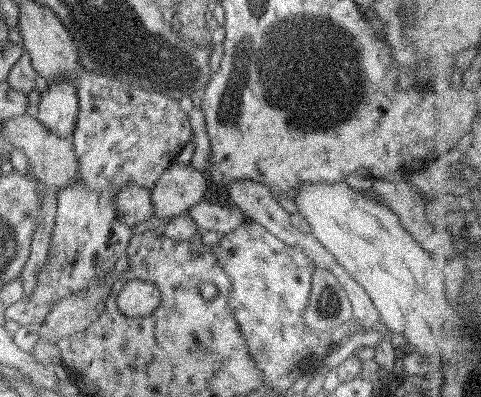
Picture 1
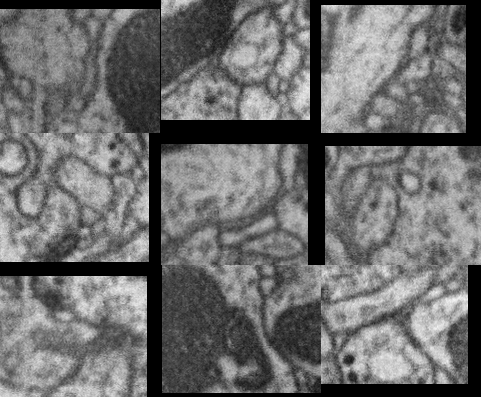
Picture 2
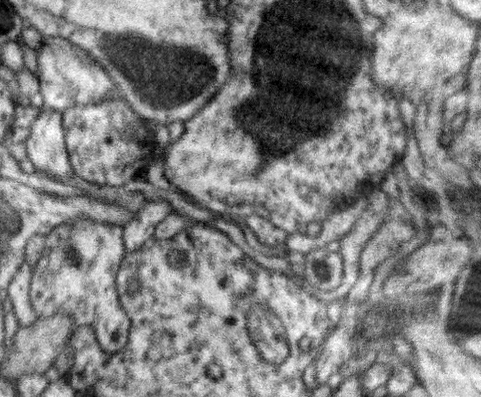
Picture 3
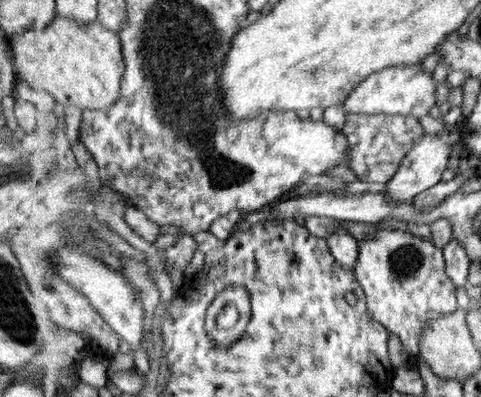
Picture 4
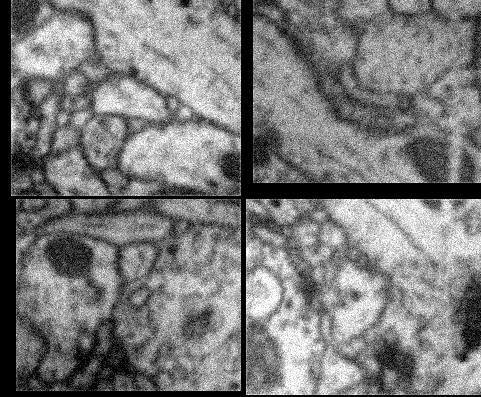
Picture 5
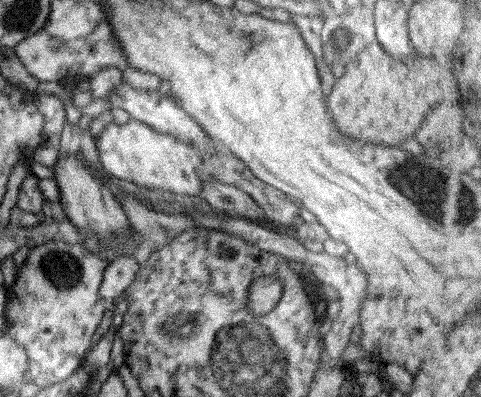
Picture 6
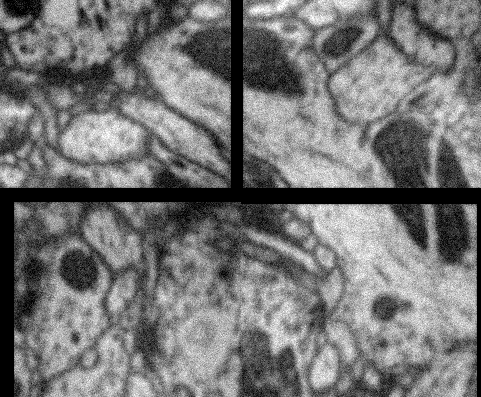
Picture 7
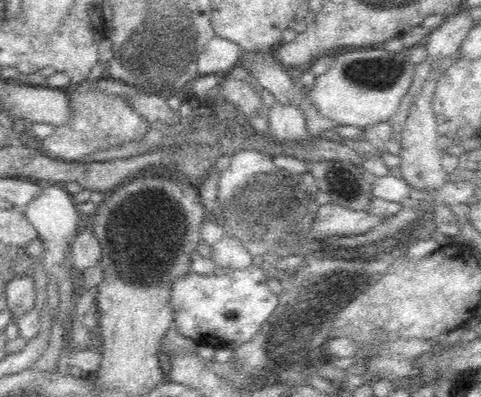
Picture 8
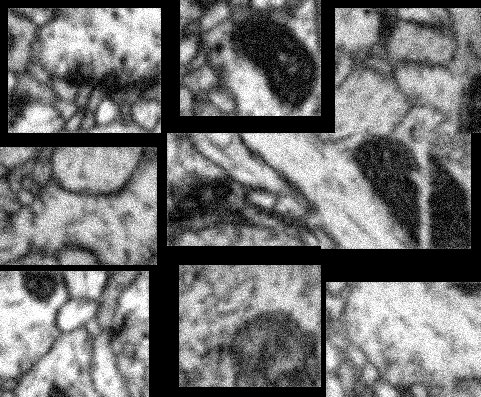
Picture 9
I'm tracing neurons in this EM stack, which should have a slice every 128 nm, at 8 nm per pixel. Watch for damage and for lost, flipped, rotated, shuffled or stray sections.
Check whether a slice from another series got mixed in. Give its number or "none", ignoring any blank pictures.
8

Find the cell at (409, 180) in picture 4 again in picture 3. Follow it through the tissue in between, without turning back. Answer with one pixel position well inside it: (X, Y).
(45, 148)

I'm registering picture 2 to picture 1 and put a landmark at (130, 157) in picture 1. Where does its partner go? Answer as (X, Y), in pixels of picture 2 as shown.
(343, 281)

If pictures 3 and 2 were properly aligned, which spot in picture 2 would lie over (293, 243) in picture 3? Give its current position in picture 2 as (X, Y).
(172, 252)

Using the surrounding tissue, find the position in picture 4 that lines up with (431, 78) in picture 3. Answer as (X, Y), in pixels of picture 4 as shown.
(49, 81)

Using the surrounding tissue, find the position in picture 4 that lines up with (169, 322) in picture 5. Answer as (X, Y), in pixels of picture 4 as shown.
(329, 329)

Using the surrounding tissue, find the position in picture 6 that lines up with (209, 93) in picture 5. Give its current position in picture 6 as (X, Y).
(202, 93)

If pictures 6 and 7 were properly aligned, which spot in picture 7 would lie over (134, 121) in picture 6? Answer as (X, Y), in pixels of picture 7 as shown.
(109, 114)

